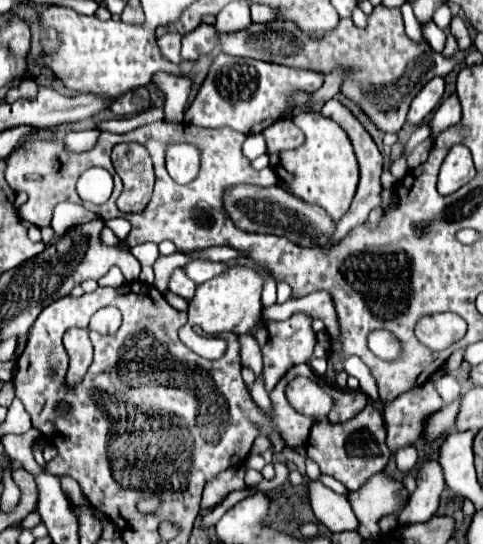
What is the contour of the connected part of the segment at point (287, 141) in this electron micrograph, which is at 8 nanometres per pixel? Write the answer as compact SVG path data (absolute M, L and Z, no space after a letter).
M278 120L270 128L264 128L262 136L266 140L266 154L292 150L304 142L302 130L292 120Z

